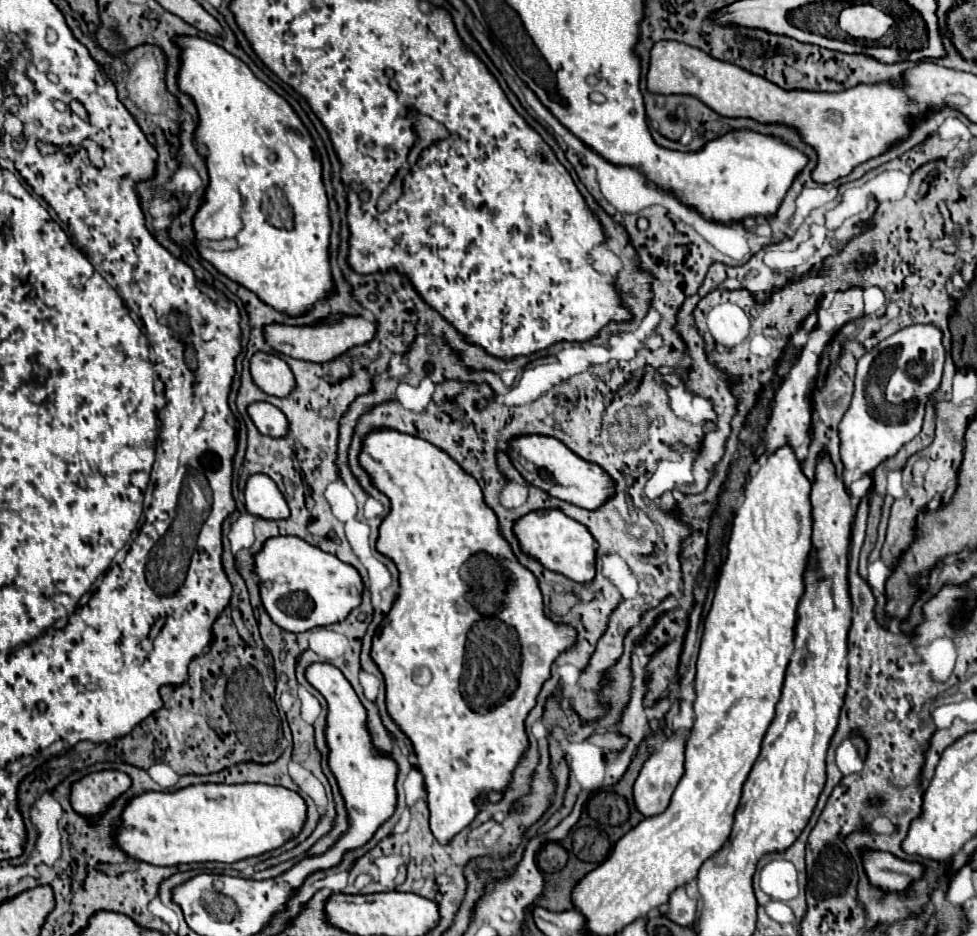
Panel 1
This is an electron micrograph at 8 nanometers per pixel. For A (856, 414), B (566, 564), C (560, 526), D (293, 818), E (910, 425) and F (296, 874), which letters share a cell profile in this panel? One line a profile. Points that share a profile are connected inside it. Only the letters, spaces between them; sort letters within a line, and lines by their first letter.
A E
B C
D
F

